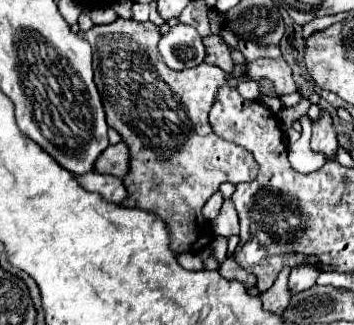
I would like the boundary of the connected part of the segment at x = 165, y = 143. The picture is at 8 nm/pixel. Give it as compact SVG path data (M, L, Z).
M118 19L116 23L110 25L94 25L90 31L80 33L80 37L86 39L94 51L94 83L104 103L108 127L116 129L122 141L130 149L130 169L126 177L122 177L128 197L120 205L132 209L144 209L148 213L158 215L168 225L170 245L174 253L184 253L184 251L196 253L204 249L214 239L212 229L208 227L206 219L200 213L204 203L218 191L218 187L224 181L230 181L234 185L248 183L254 181L258 173L254 157L246 149L222 141L208 123L210 105L214 105L218 89L224 83L228 83L226 73L208 63L202 63L190 71L168 69L162 63L160 53L156 49L156 43L160 41L160 29L150 21L140 23L140 21Z

